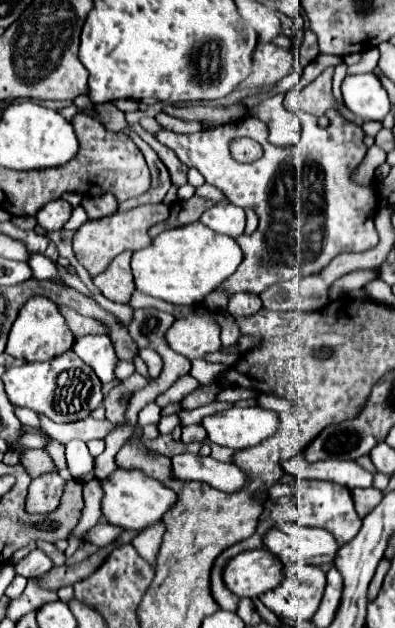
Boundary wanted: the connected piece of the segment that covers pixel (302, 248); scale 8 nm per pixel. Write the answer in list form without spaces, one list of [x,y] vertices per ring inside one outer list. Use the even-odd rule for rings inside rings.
[[[285,103],[285,107],[299,115],[303,125],[301,141],[287,149],[271,145],[267,141],[267,125],[253,117],[213,129],[213,153],[207,161],[205,131],[191,137],[173,131],[155,133],[157,141],[173,149],[187,167],[195,167],[203,177],[207,169],[209,179],[213,179],[207,183],[221,189],[231,203],[245,203],[243,207],[251,207],[259,215],[257,231],[253,235],[237,237],[243,261],[233,277],[219,289],[227,295],[241,291],[259,295],[277,281],[321,271],[339,253],[367,251],[379,243],[373,225],[377,191],[359,187],[351,181],[351,173],[367,153],[363,129],[347,121],[337,109],[329,109],[329,125],[319,127],[317,117],[293,109],[289,103]],[[237,137],[255,139],[263,147],[263,157],[253,163],[237,163],[229,151],[229,143]]]

